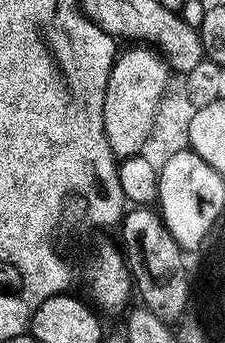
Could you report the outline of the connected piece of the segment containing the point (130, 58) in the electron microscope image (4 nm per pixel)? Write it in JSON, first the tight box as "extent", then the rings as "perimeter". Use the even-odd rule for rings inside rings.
{"extent":[104,45,171,160],"perimeter":[[[134,45],[119,54],[109,77],[104,109],[105,133],[117,160],[141,156],[154,131],[171,79],[168,64],[149,46]]]}

